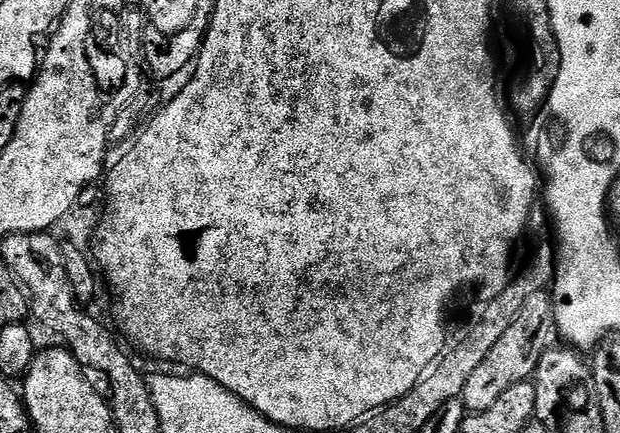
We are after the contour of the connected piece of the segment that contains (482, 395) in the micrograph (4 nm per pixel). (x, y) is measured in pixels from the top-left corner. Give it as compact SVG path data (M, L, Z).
M540 291L533 294L526 301L521 315L517 315L515 322L509 326L509 331L501 335L501 340L489 350L489 355L485 355L484 361L473 370L471 378L465 382L461 400L468 414L489 411L489 407L493 407L493 403L497 403L497 399L501 399L501 395L509 391L509 387L532 380L545 351L559 340L555 302L551 300L550 292Z

